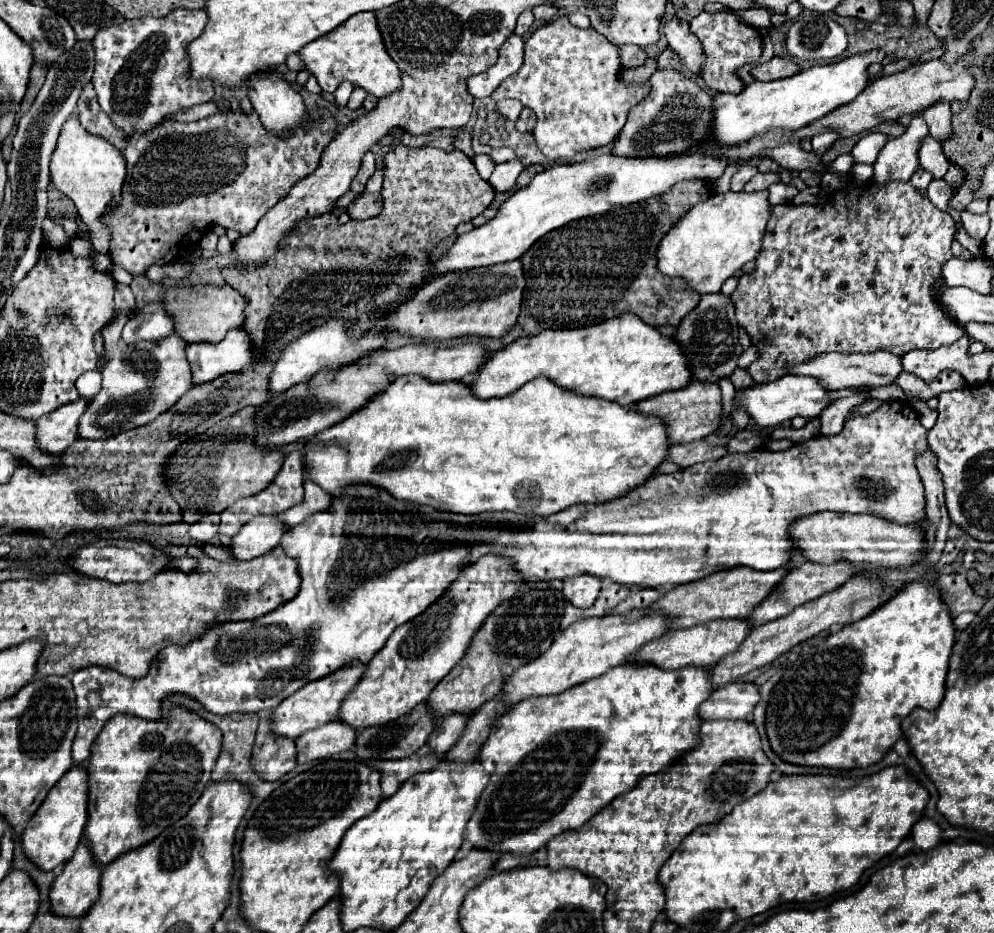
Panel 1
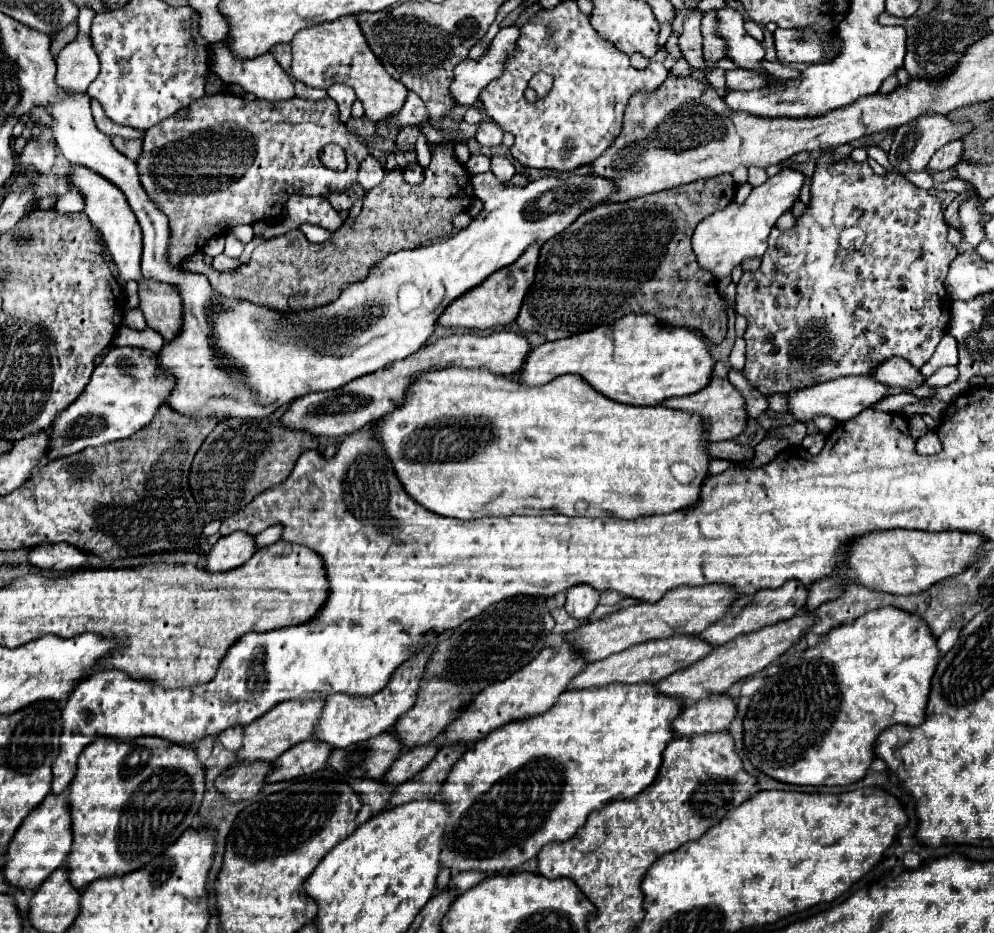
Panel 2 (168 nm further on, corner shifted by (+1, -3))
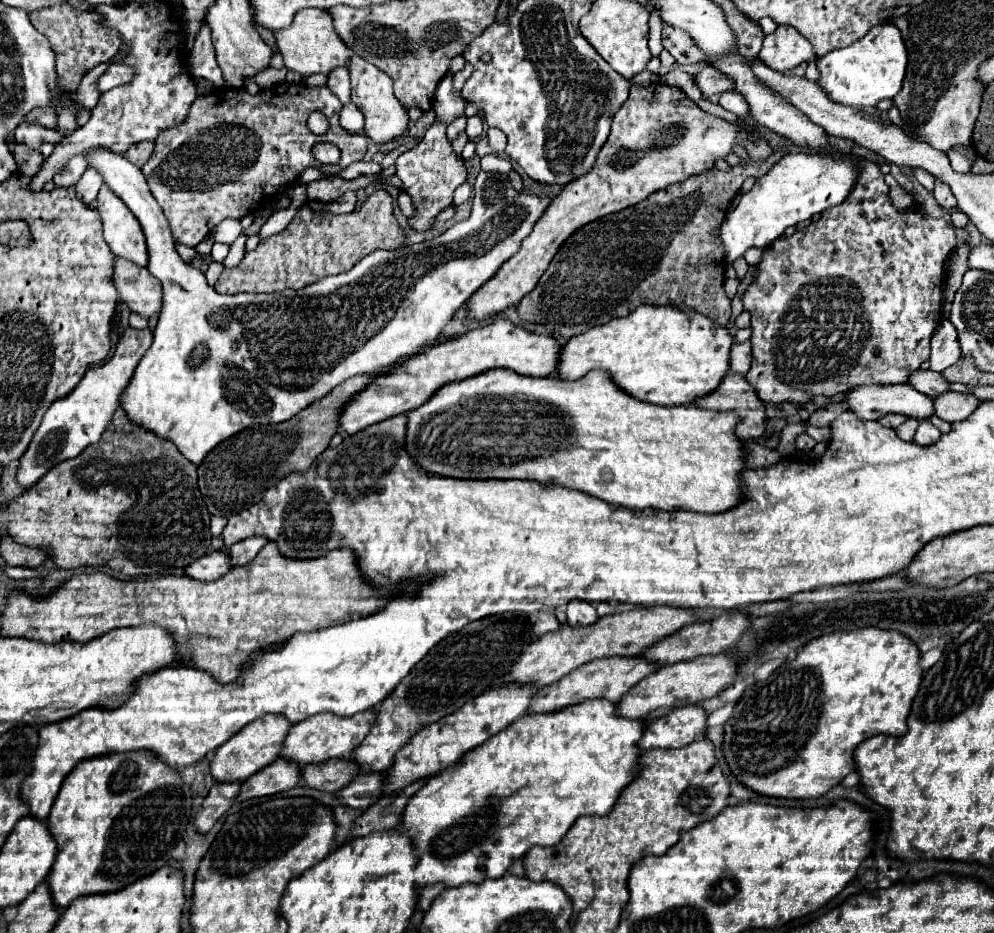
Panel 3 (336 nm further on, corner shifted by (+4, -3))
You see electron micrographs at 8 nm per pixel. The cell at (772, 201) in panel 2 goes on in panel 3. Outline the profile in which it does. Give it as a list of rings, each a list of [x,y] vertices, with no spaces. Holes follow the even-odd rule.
[[[796,152],[780,158],[764,176],[756,180],[752,190],[740,198],[740,204],[728,212],[720,228],[726,260],[734,262],[750,246],[766,248],[782,236],[788,226],[796,226],[830,206],[842,204],[854,190],[858,174],[860,170],[850,158],[836,160],[830,154],[824,156],[820,152]]]

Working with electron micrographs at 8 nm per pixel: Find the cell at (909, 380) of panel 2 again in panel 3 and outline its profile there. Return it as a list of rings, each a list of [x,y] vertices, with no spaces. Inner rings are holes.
[[[922,370],[922,372],[912,374],[910,384],[912,384],[912,388],[916,388],[922,394],[932,396],[932,398],[936,398],[944,392],[950,392],[950,382],[942,374],[932,372],[932,370]]]

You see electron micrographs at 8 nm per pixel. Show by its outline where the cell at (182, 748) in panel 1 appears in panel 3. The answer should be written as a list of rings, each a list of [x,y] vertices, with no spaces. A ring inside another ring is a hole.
[[[150,752],[108,754],[80,762],[72,774],[66,776],[46,822],[58,848],[56,860],[46,878],[50,896],[56,900],[54,904],[64,910],[74,898],[116,892],[156,872],[172,860],[172,850],[182,840],[190,818],[190,788],[182,782],[178,772],[172,772],[172,768],[160,764],[160,760],[156,760]]]

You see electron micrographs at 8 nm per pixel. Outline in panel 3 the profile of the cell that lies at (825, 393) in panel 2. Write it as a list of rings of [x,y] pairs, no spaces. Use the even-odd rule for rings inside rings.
[[[894,384],[892,388],[854,388],[848,392],[846,402],[862,420],[880,420],[886,414],[928,420],[934,414],[934,400],[920,394],[910,384]]]

